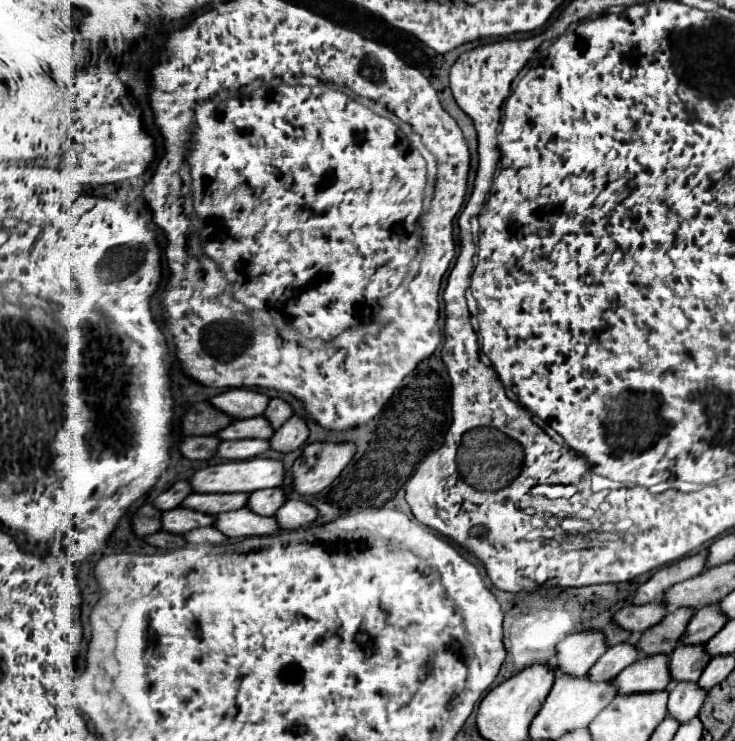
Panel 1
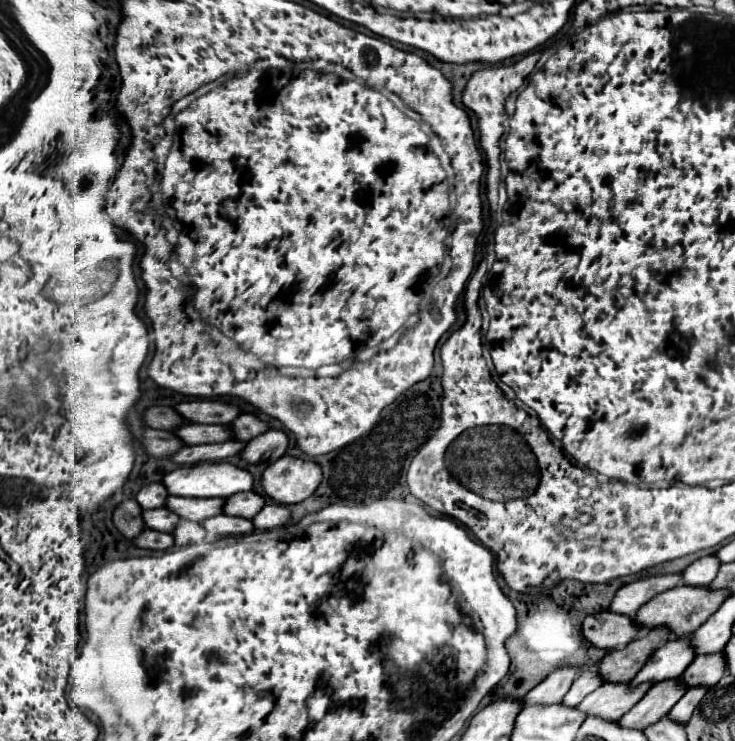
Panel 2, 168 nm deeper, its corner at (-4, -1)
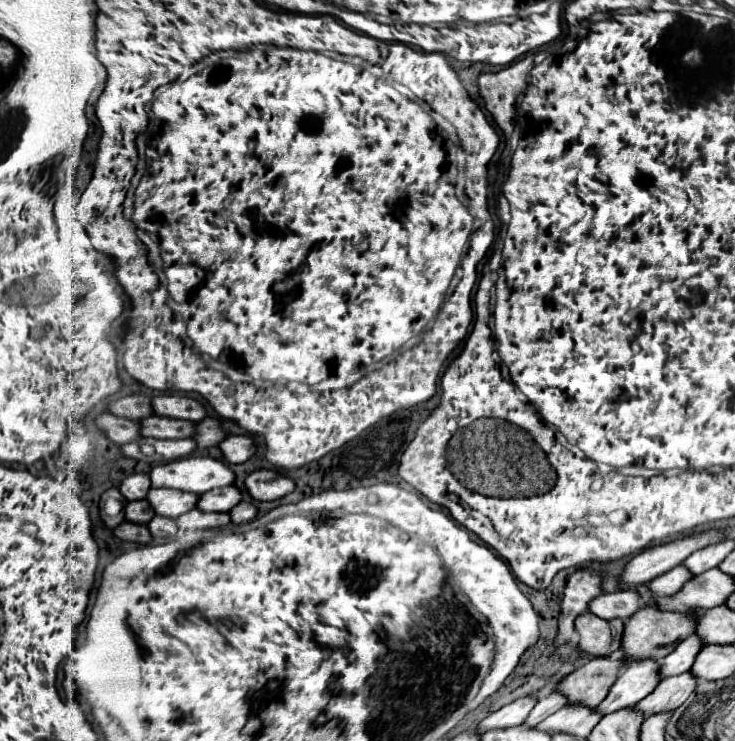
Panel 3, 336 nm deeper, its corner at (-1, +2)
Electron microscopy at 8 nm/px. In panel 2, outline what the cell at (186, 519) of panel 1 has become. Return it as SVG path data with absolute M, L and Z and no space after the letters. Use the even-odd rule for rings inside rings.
M157 508L157 510L145 510L143 512L143 518L145 518L145 524L151 528L151 530L159 530L159 532L173 532L177 528L177 514L169 512L167 508Z

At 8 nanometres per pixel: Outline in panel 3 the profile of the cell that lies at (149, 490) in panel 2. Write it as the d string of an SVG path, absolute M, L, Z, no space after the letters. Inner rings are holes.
M132 473L124 477L124 481L120 483L120 493L124 495L126 501L144 499L148 489L150 489L150 477L146 473Z

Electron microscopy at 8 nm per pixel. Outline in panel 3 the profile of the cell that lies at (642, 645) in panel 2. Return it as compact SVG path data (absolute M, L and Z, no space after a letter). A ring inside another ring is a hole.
M594 657L586 665L574 669L558 683L556 691L568 699L568 705L598 707L608 695L608 687L614 685L618 669L624 661L612 661L608 657Z

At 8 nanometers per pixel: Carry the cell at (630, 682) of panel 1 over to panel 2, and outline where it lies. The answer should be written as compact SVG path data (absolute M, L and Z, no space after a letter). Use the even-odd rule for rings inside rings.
M607 682L601 684L595 692L585 696L585 700L577 706L589 716L601 716L607 720L619 720L627 710L631 710L649 690L649 682L645 686L631 686L629 682Z

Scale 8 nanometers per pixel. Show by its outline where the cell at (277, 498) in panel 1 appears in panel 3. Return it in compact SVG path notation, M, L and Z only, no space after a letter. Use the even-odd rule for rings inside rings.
M234 485L220 487L214 491L206 491L206 495L200 495L198 509L202 509L202 511L230 511L230 507L240 503L240 499L242 499L242 495Z

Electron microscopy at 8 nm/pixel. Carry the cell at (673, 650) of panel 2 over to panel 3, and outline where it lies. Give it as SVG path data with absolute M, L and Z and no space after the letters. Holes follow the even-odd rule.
M658 661L628 663L616 683L610 687L608 697L596 707L596 713L608 715L626 707L634 707L658 685Z

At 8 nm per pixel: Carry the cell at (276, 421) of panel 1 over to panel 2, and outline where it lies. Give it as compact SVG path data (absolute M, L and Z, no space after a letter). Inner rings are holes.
M241 414L231 426L235 428L235 438L245 440L245 442L249 442L255 436L269 430L269 424L265 420L261 420L257 414Z

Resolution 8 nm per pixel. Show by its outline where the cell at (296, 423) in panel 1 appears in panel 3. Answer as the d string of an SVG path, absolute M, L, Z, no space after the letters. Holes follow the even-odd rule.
M228 435L220 443L220 451L228 463L244 463L254 455L256 445L248 435Z

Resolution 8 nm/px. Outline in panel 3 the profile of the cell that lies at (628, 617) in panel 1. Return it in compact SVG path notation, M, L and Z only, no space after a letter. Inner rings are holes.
M582 613L576 619L576 631L580 635L580 649L592 657L608 657L622 645L624 623L622 619L604 621L592 613Z

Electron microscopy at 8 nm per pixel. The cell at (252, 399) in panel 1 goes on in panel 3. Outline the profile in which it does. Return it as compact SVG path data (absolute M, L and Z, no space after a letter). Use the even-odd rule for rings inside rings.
M158 395L152 397L152 407L154 413L160 417L170 417L170 419L186 419L186 421L200 421L206 417L204 407L186 395Z

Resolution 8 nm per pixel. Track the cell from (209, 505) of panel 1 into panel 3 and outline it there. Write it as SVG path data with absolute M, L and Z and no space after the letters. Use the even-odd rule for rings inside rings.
M150 489L146 495L146 501L152 505L156 515L176 519L178 515L196 507L198 495L174 491L174 489Z

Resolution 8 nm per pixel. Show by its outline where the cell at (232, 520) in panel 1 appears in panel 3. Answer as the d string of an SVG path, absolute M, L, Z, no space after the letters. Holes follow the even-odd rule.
M200 509L186 511L186 515L176 517L178 529L216 529L230 523L230 515L226 513L206 513Z

